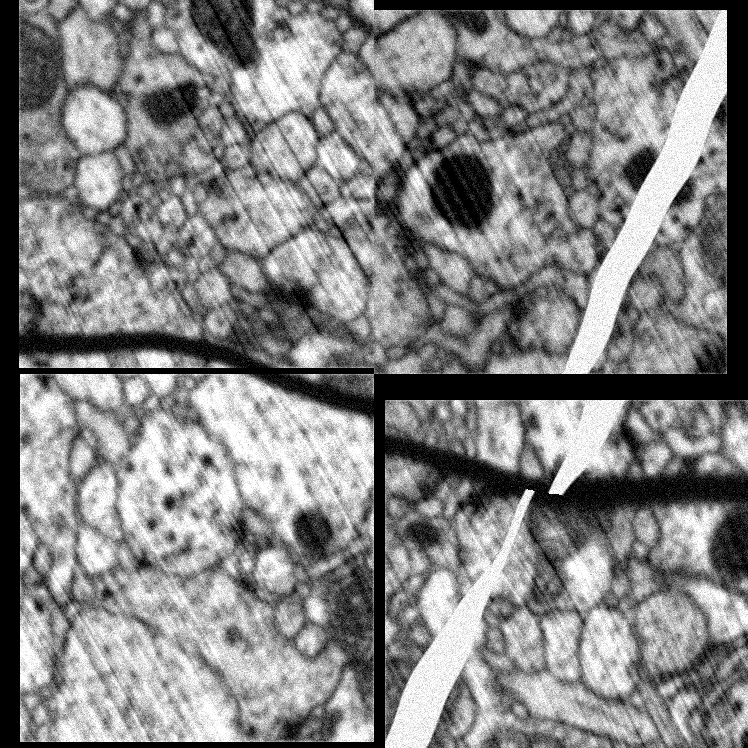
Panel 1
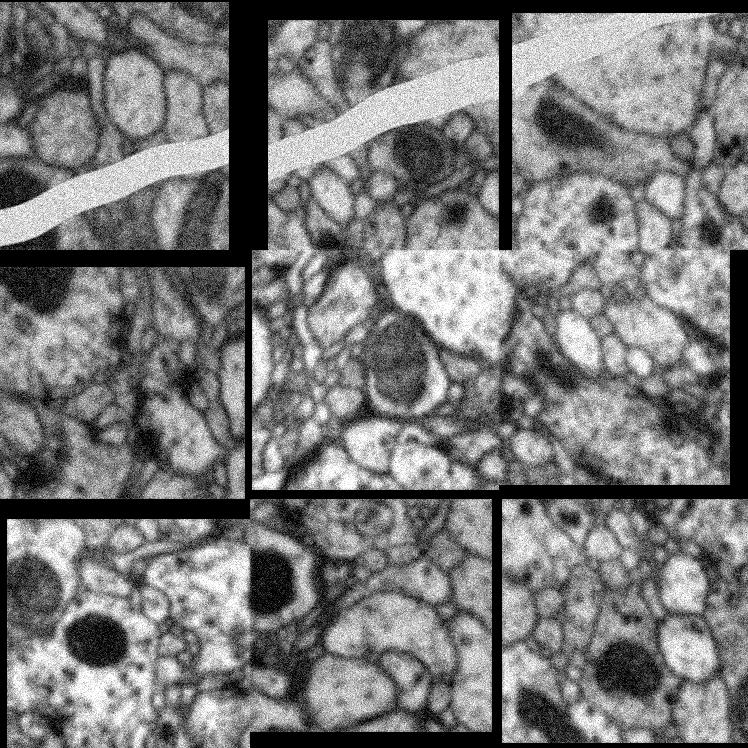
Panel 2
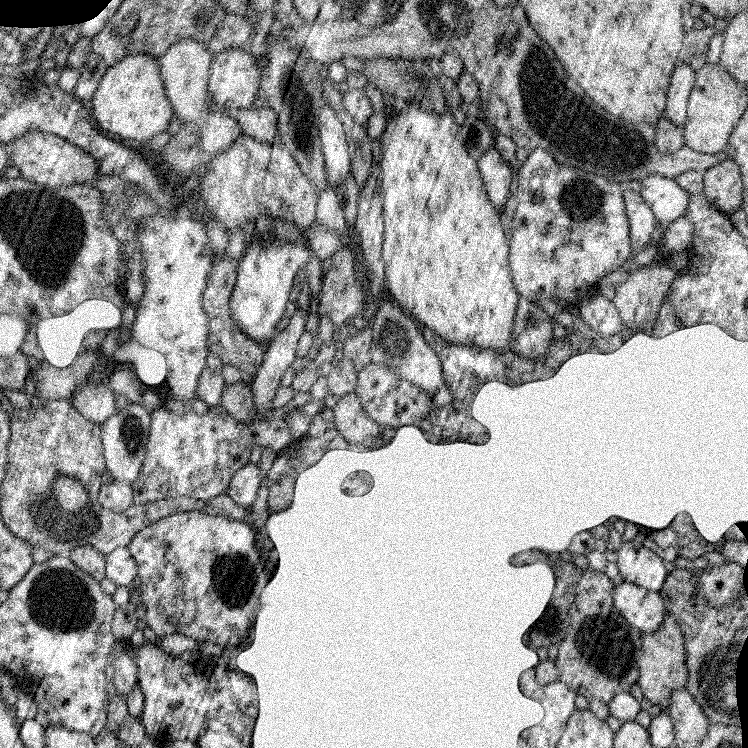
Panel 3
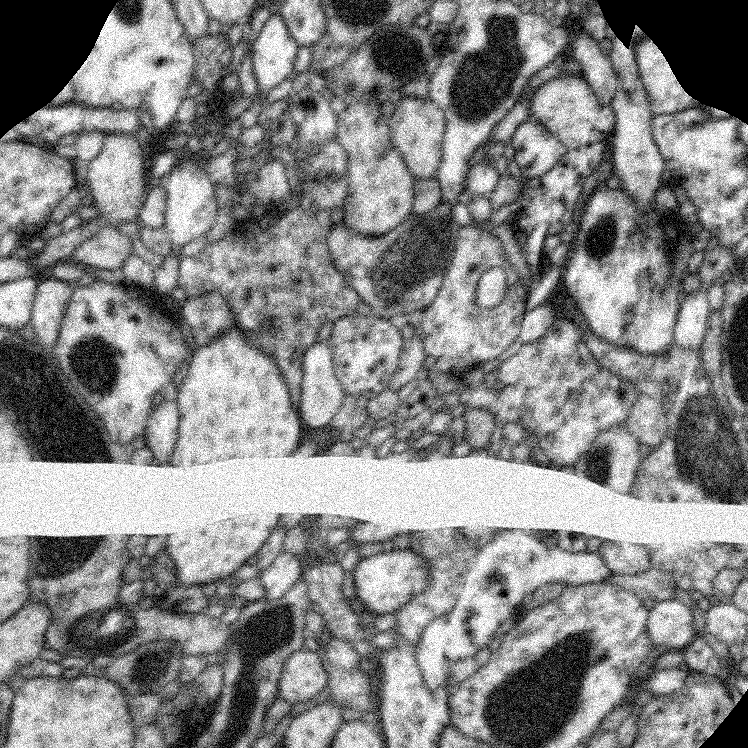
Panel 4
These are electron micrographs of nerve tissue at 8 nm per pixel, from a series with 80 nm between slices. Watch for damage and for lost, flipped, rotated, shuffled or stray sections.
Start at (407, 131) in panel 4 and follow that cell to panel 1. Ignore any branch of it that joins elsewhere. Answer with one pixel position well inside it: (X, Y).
(286, 147)

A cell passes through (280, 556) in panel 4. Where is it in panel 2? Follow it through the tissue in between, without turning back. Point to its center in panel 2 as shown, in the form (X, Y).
(336, 195)

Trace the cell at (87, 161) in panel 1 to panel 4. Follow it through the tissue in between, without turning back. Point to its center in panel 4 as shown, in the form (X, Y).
(274, 54)

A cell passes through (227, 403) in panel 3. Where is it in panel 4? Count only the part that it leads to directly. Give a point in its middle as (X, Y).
(479, 427)

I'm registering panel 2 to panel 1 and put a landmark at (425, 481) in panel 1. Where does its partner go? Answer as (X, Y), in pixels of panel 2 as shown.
(333, 285)

